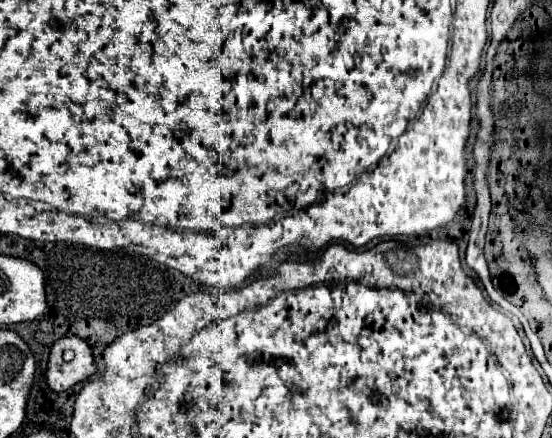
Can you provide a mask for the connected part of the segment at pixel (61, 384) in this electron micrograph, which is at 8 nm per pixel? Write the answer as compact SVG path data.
M66 336L54 342L46 368L48 388L64 392L96 372L90 346L78 336Z

